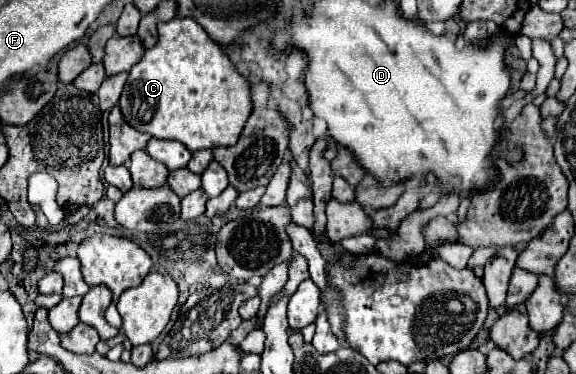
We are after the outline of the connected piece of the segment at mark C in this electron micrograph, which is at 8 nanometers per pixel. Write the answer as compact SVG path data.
M173 18L159 24L159 40L145 56L129 70L119 108L129 126L151 134L153 138L167 138L183 142L191 152L203 148L229 146L237 142L245 116L249 116L249 84L229 62L221 46L209 40L207 32L193 18Z

